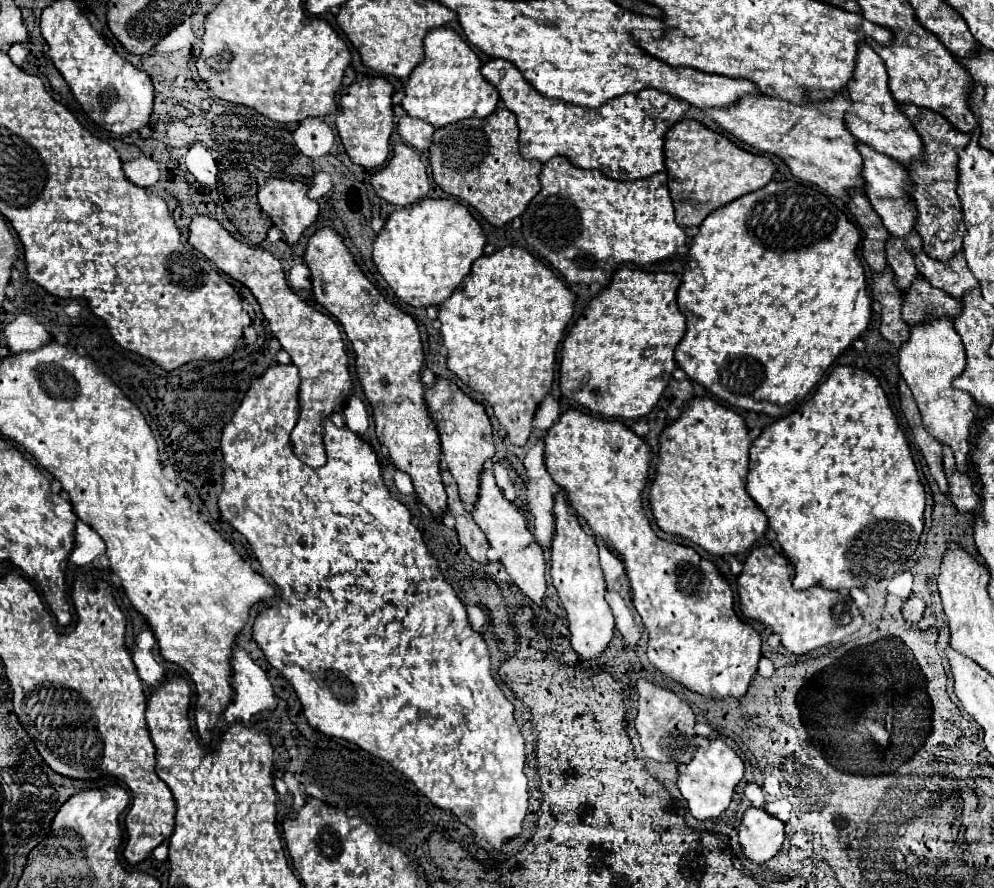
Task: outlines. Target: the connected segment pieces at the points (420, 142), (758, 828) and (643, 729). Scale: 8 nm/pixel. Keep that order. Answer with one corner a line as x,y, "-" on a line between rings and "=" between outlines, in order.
401,117
399,125
397,125
399,135
403,137
405,143
409,143
411,147
415,147
417,151
425,153
433,141
433,133
435,127
431,123
425,123
423,119
415,119
415,117
=
749,807
743,813
743,821
739,825
739,845
753,863
765,863
775,857
781,849
785,831
783,821
769,815
761,807
=
637,681
637,691
639,691
639,711
635,717
635,727
639,733
639,741
643,747
643,753
655,761
667,763
675,761
677,765
689,763
691,755
695,753
695,715
691,707
681,701
673,691
655,687
649,681

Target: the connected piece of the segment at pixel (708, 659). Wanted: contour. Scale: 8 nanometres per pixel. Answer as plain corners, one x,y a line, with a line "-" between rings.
569,409
545,435
545,463
553,481
567,493
569,505
603,541
611,543
621,557
627,577
631,581
633,605
643,619
643,627
649,635
647,657
649,661
675,683
713,699
741,697
757,673
761,659
761,635
739,619
733,607
733,589
719,569
701,559
701,555
673,541
659,539
643,511
643,491
649,481
651,447
635,435
621,421
593,417
577,409

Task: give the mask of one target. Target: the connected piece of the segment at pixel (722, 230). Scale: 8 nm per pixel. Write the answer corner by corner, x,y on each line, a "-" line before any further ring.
771,181
763,189
755,193
747,193
717,211
713,211
699,227
699,233
693,237
689,247
689,261
687,269
681,279
681,287
677,291
677,303
681,313
687,319
687,331
681,343
675,349
675,361
679,361
679,367
697,383
707,387
711,393
715,393
719,399
727,401
731,407
741,407
747,411
767,413
773,417
789,415
795,411
807,395
817,387
829,365
855,341
861,337
861,333
867,329
871,319
871,297
867,293
867,281
865,281
865,269
857,257
861,235
859,229
847,219
847,215
817,187
799,183
799,181

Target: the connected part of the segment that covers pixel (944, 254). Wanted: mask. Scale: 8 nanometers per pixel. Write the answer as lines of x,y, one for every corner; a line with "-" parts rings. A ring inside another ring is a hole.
901,105
903,113
911,119
913,127
921,135
925,143
925,159
907,165
907,171
911,173
911,181
915,183
913,199
917,203
919,211
919,223
915,225
917,233
923,239
923,251
937,261
947,261
951,255
959,253
963,249
963,237
965,237
965,221
963,221
963,207
961,199
957,195
959,185
959,151
969,143
971,135
961,133
943,115
935,115
935,111
923,111
915,105

